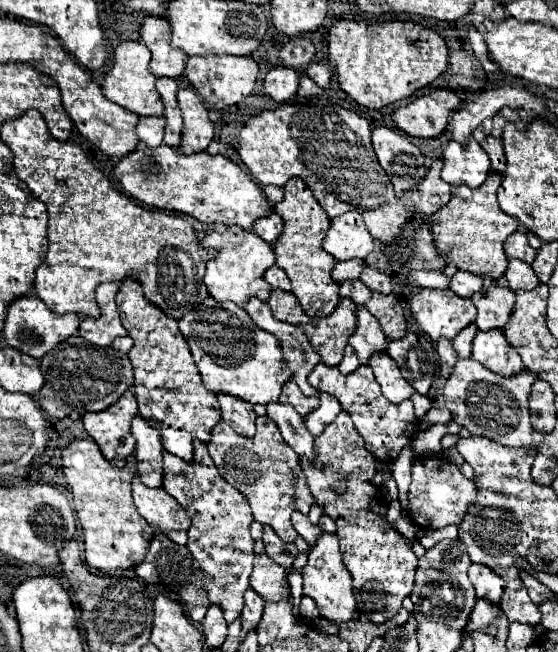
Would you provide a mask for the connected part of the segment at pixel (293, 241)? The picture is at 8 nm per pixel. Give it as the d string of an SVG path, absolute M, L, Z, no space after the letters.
M291 178L283 190L283 202L275 204L275 212L285 222L277 244L273 244L277 266L287 272L293 286L293 294L297 296L307 316L329 316L339 304L339 284L331 280L335 258L323 250L323 238L329 230L331 218L319 206L319 202L313 198L313 192L301 178Z

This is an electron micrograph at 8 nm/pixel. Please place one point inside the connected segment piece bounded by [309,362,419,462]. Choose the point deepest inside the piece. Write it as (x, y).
(387, 428)

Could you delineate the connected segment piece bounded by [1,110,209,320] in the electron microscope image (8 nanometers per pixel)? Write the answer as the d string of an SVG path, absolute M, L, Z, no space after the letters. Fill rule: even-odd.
M29 110L21 118L5 122L1 126L1 138L15 156L15 174L27 184L37 200L47 204L49 252L47 260L37 268L33 282L35 294L47 304L47 308L57 314L75 312L97 318L99 306L95 302L95 288L101 282L123 282L125 278L135 278L139 284L143 284L145 298L175 320L197 308L209 296L203 284L205 260L201 258L199 238L187 220L163 210L147 210L119 194L111 186L109 178L91 164L81 146L59 142L49 134L47 124L37 110Z

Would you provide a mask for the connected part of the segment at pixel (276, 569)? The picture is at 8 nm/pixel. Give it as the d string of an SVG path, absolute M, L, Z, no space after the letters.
M263 540L255 542L255 566L249 580L249 586L265 600L283 600L289 598L289 584L287 584L287 570L279 564L273 564L265 554Z

